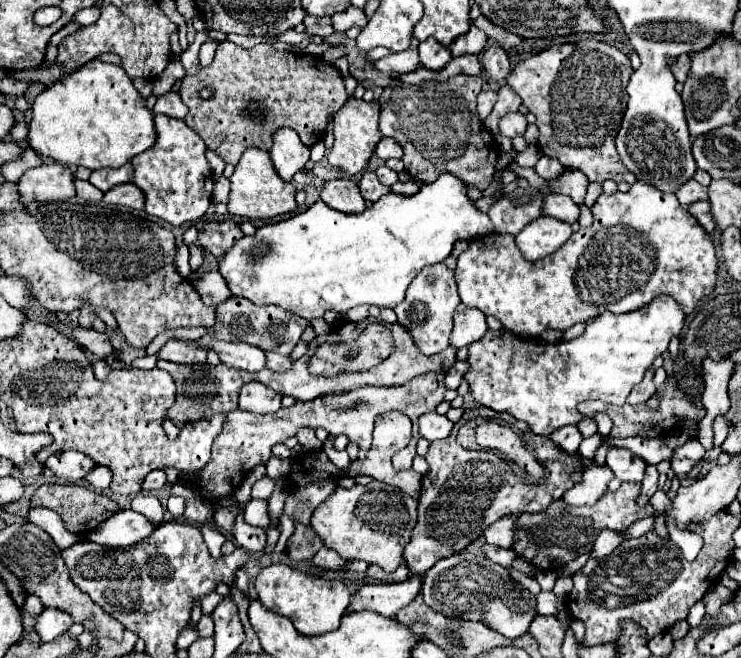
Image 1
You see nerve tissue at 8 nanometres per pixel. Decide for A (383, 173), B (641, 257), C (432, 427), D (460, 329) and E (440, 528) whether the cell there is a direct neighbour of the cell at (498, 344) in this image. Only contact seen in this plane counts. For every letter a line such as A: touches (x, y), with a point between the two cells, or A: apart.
A: apart
B: touches (644, 306)
C: apart
D: touches (479, 338)
E: touches (490, 408)

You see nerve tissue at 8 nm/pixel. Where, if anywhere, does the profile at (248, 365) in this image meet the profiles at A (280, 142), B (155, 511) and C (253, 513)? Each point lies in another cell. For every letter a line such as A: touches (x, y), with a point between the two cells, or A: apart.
A: apart
B: apart
C: apart

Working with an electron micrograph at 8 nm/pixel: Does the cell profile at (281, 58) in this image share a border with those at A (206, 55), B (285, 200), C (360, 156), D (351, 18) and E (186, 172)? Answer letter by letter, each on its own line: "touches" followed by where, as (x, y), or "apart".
A: touches (213, 56)
B: touches (250, 147)
C: touches (339, 109)
D: apart
E: touches (195, 133)

